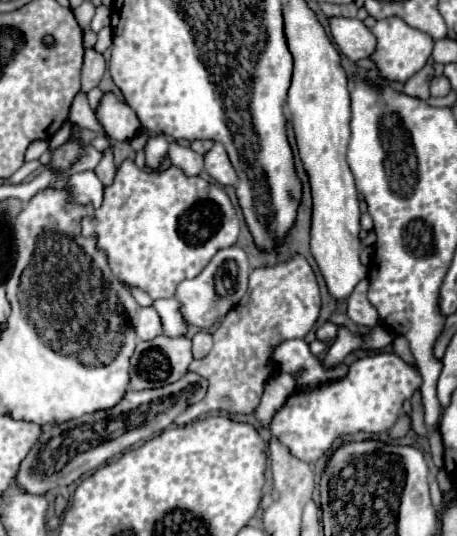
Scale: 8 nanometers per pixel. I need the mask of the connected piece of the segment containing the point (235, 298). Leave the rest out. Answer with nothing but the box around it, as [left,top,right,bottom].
[175,246,249,330]

